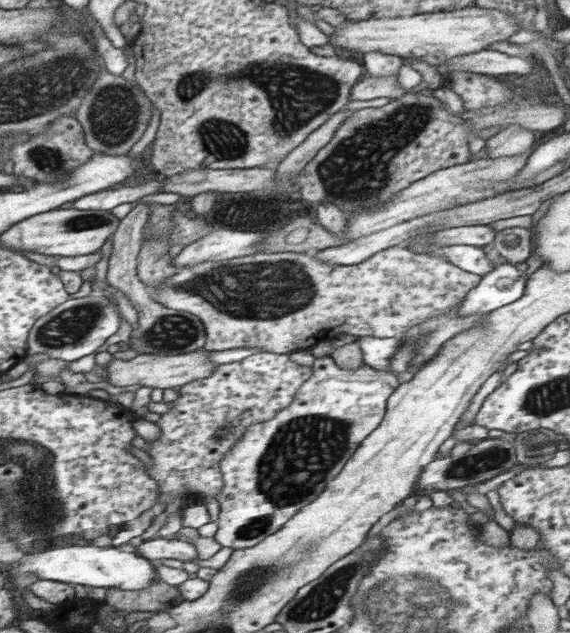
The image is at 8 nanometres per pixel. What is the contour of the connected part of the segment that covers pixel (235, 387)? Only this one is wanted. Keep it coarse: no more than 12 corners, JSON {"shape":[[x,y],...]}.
{"shape":[[258,353],[190,382],[157,422],[160,503],[224,493],[223,459],[313,366]]}

